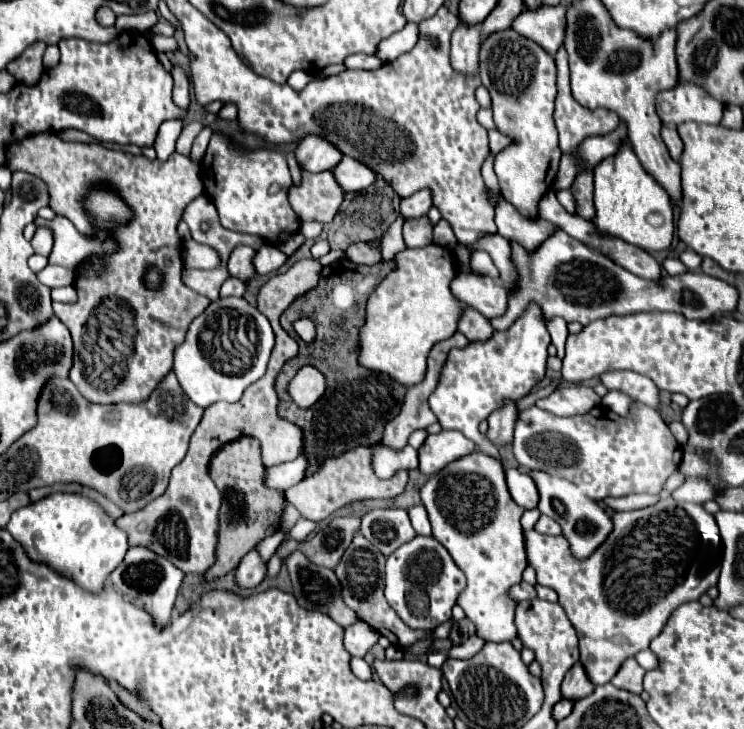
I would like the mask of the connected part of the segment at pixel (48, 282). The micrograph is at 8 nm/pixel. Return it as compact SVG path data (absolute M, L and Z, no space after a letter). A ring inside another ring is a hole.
M47 264L43 268L43 272L37 274L37 278L39 278L39 282L43 282L49 288L73 284L73 272L69 268L63 268L63 266L51 266L51 264Z

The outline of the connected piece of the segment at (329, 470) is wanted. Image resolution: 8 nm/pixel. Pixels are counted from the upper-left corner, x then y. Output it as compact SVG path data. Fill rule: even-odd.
M359 446L353 448L349 452L345 452L343 456L335 456L335 458L327 458L319 470L307 478L303 478L299 484L295 484L293 488L289 488L285 492L287 500L299 510L295 512L295 508L287 502L287 510L283 514L281 520L281 528L289 530L293 528L293 524L299 520L299 514L307 520L313 522L321 522L327 516L331 516L337 508L355 502L355 500L365 500L365 498L395 498L405 490L407 484L407 472L401 470L397 474L393 474L389 480L381 480L375 476L375 472L371 472L371 454L373 448L371 446ZM405 474L405 478L403 478ZM401 476L401 478L399 478Z

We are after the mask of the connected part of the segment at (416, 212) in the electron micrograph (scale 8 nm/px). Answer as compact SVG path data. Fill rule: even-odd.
M419 190L419 192L411 194L409 198L403 198L403 200L401 200L401 214L403 214L405 218L425 216L431 206L433 206L431 192L429 192L429 190Z

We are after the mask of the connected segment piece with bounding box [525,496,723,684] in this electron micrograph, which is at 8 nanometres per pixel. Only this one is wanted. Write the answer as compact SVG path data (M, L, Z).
M669 496L649 508L617 512L613 514L613 524L615 528L609 540L605 540L605 544L587 560L571 560L571 552L563 536L543 536L535 530L525 532L527 556L529 564L537 572L537 584L553 588L559 594L559 604L579 636L581 662L595 684L611 682L623 660L649 648L651 640L661 634L677 606L699 600L703 592L717 586L723 556L717 522L701 504L681 504Z

